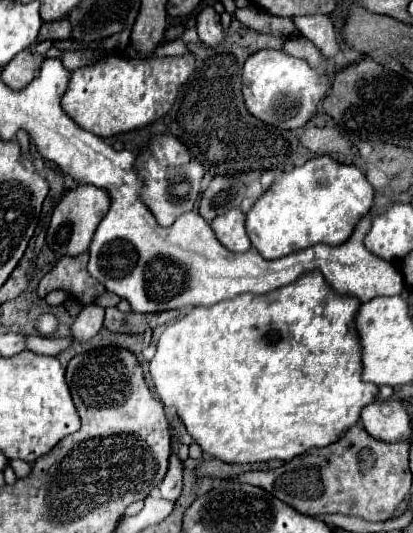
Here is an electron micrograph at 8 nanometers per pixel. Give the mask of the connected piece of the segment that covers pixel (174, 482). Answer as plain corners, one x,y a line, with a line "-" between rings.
173,453
171,455
171,465
169,465
169,471
167,471
167,477
161,481
161,485
157,487
159,489
159,495
163,499
169,499
169,501
175,501
181,493
181,475
183,475
183,465
181,461
177,459
177,455

